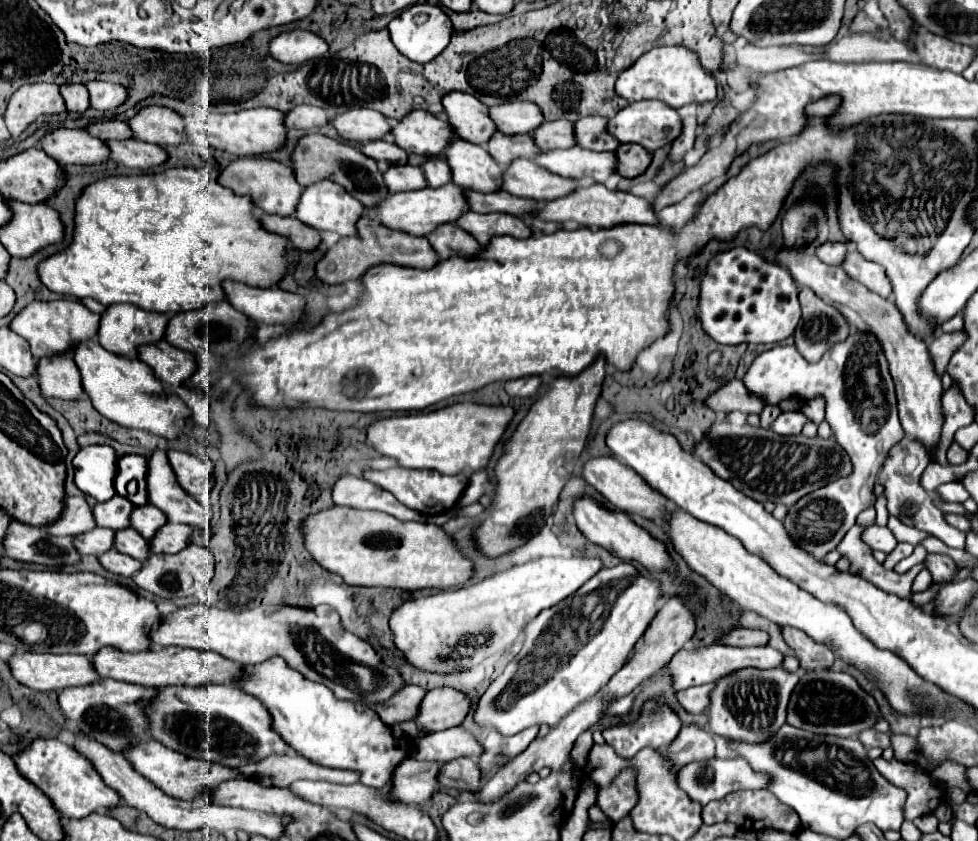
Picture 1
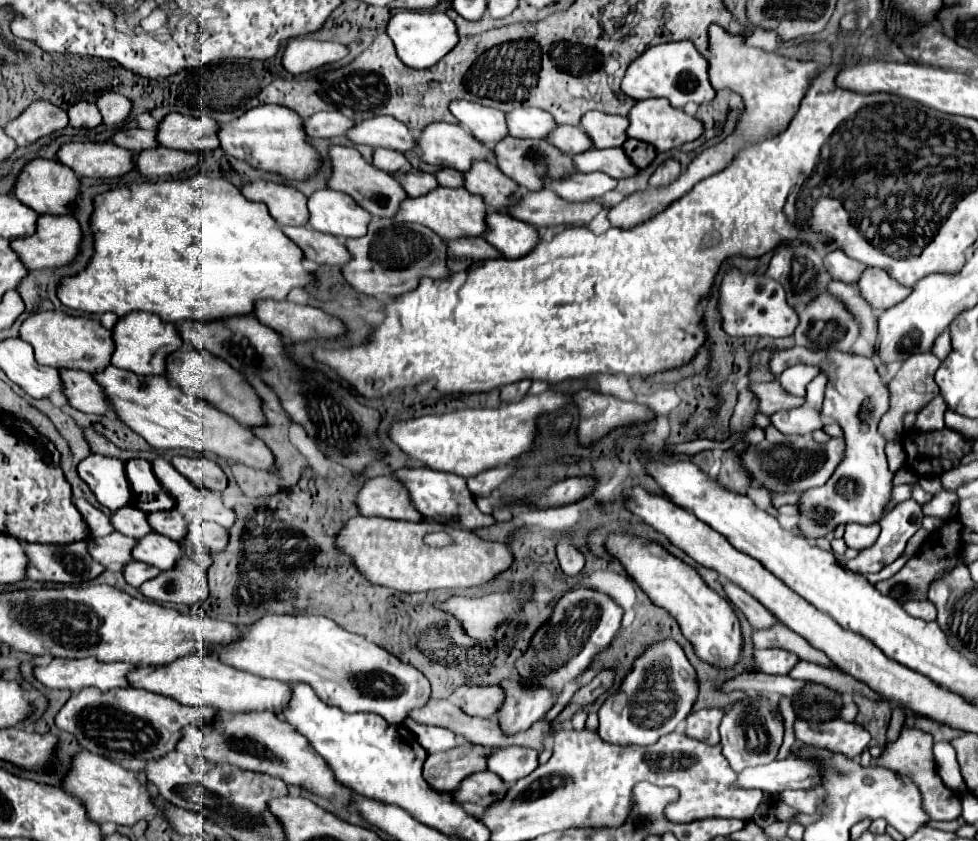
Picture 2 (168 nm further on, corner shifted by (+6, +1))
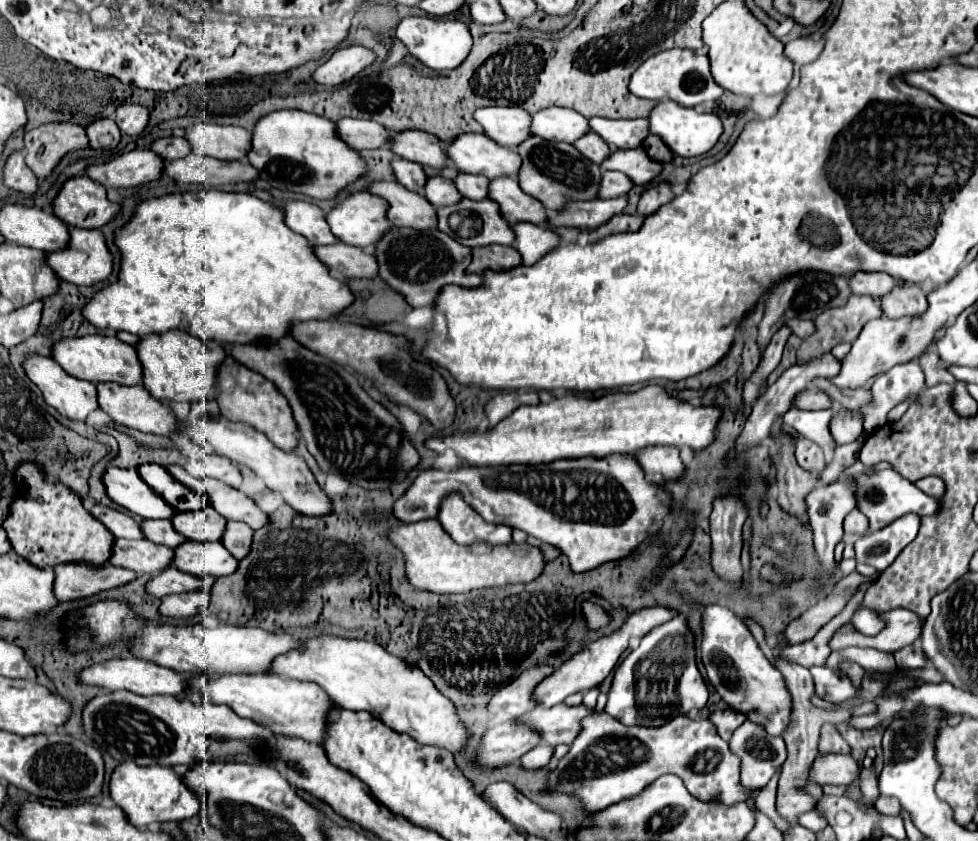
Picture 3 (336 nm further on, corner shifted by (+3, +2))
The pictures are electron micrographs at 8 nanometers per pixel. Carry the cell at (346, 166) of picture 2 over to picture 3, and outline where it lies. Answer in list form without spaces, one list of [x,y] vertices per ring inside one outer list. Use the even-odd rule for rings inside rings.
[[[374,182],[370,192],[382,196],[390,204],[388,220],[392,226],[414,230],[436,228],[436,208],[422,194],[410,192],[398,182]]]

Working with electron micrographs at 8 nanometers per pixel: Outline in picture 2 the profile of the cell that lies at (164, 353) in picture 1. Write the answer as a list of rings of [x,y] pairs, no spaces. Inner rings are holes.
[[[179,349],[167,357],[165,377],[173,385],[177,385],[185,395],[195,397],[195,399],[205,399],[213,407],[217,407],[217,409],[225,411],[227,415],[231,415],[233,419],[237,419],[241,425],[257,427],[257,425],[265,423],[265,417],[261,411],[261,399],[257,397],[253,387],[243,379],[243,375],[239,371],[235,371],[233,367],[229,367],[229,363],[225,363],[225,361],[219,363],[219,359],[215,359],[215,357],[207,359],[207,369],[205,369],[205,357],[199,351]]]

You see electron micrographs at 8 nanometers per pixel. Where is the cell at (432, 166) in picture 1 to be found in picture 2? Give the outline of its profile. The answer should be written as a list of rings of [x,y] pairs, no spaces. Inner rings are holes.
[[[451,167],[439,169],[435,173],[435,177],[441,187],[461,187],[463,185],[463,173],[459,173],[457,169],[451,169]]]

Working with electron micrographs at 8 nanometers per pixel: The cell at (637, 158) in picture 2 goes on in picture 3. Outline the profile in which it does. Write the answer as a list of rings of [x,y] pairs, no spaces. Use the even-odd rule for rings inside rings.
[[[650,134],[646,140],[644,140],[644,144],[642,144],[642,148],[648,152],[648,156],[652,158],[652,160],[656,160],[656,162],[672,162],[672,150],[662,142],[662,138],[660,136],[656,136],[656,134]]]

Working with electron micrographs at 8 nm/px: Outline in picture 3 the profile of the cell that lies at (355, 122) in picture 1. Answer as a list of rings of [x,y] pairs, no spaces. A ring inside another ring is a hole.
[[[400,132],[392,140],[392,152],[396,152],[400,158],[418,162],[422,166],[430,166],[436,170],[442,170],[448,166],[448,154],[442,144],[442,140],[428,132]]]

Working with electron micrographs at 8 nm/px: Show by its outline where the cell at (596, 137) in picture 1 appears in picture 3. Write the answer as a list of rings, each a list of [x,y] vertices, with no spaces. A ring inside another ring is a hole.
[[[592,118],[590,128],[600,134],[612,150],[628,150],[628,148],[638,148],[646,136],[650,134],[648,130],[648,120],[638,118],[638,120],[608,120],[608,118]]]

